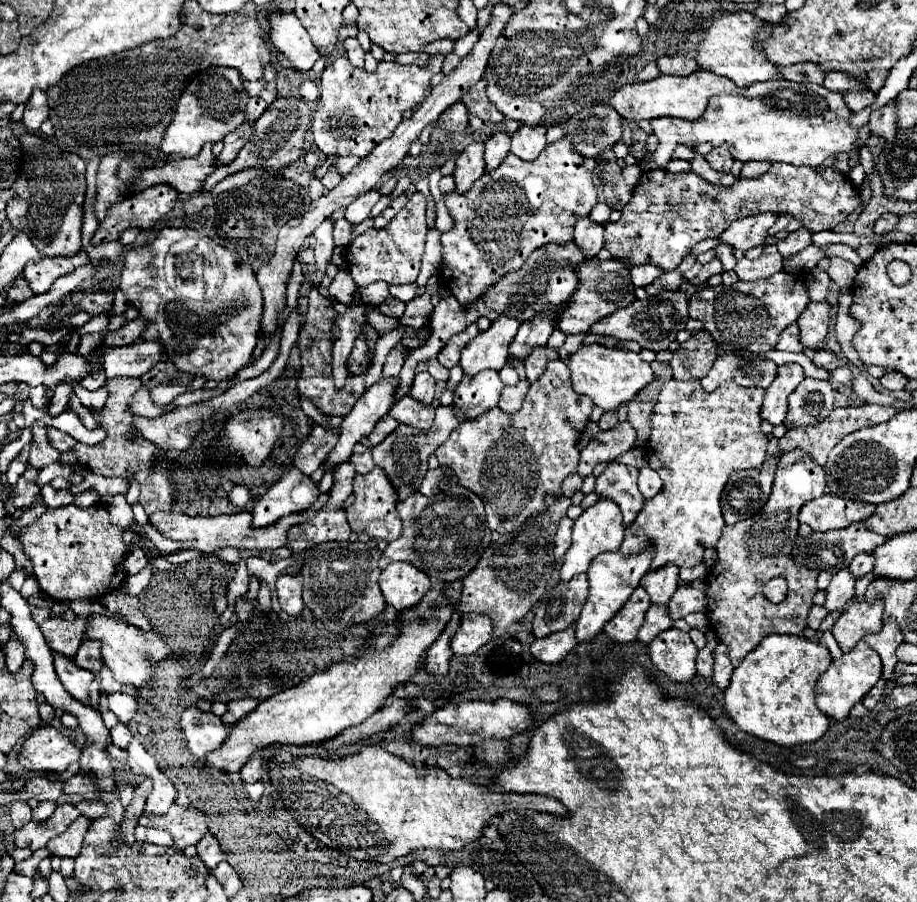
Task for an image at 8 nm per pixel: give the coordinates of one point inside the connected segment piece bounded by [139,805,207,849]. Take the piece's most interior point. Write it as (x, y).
(187, 826)

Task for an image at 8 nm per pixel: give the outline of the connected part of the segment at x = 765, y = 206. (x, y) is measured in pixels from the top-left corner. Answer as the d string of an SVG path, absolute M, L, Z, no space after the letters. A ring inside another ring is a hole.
M773 163L769 173L761 175L759 179L737 179L735 185L727 189L711 187L711 183L705 183L695 173L669 173L661 169L645 171L641 175L639 185L633 191L633 199L623 207L621 219L605 225L605 249L609 249L615 259L623 259L631 265L649 263L663 271L673 271L683 261L683 257L691 253L693 245L697 245L703 239L719 237L735 219L743 219L743 217L751 217L759 213L791 215L799 219L807 231L817 233L817 231L837 227L859 205L861 205L861 199L853 181L831 167L815 169L815 167L791 167L787 163Z

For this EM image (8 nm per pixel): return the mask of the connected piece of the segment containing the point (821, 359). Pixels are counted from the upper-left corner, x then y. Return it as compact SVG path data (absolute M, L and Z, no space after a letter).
M817 351L813 355L813 365L819 369L825 369L825 371L833 371L835 367L843 367L845 361L841 357L837 359L837 355L831 351Z

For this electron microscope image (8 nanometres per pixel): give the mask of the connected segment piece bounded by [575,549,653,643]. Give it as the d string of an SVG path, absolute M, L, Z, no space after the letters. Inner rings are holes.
M647 549L647 551L631 555L631 557L623 557L621 553L603 553L595 559L595 563L591 563L591 567L587 571L589 585L591 585L589 597L587 597L587 603L581 611L579 621L575 623L579 643L591 641L593 637L597 637L605 629L605 623L609 623L613 619L613 615L627 603L633 589L639 587L639 581L647 573L651 561L653 561L653 551Z

